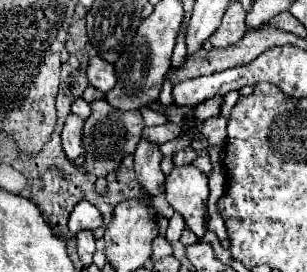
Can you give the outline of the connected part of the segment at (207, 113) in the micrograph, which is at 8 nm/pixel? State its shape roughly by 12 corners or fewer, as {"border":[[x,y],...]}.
{"border":[[224,96],[205,100],[193,109],[198,120],[220,114]]}

